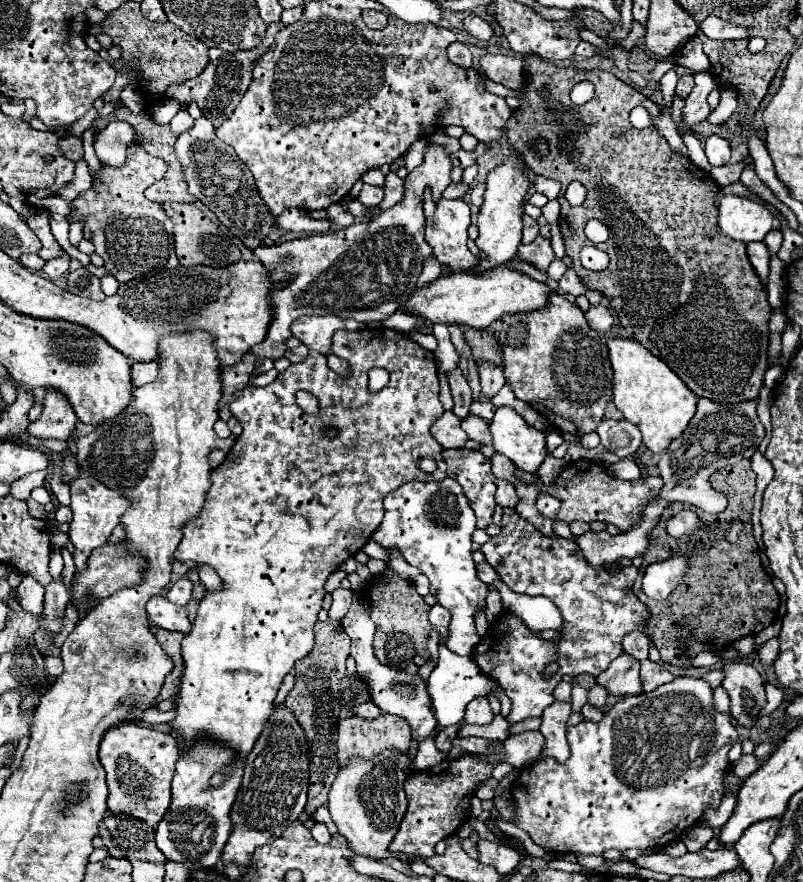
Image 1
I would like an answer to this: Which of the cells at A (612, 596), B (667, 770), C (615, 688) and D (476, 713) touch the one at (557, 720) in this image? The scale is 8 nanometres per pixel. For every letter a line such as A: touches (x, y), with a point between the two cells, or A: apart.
A: touches (546, 707)
B: touches (557, 760)
C: apart
D: apart

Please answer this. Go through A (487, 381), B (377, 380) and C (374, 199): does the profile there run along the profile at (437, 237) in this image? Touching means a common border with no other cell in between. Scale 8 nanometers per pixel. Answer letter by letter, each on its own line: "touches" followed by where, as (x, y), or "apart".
A: apart
B: apart
C: apart

